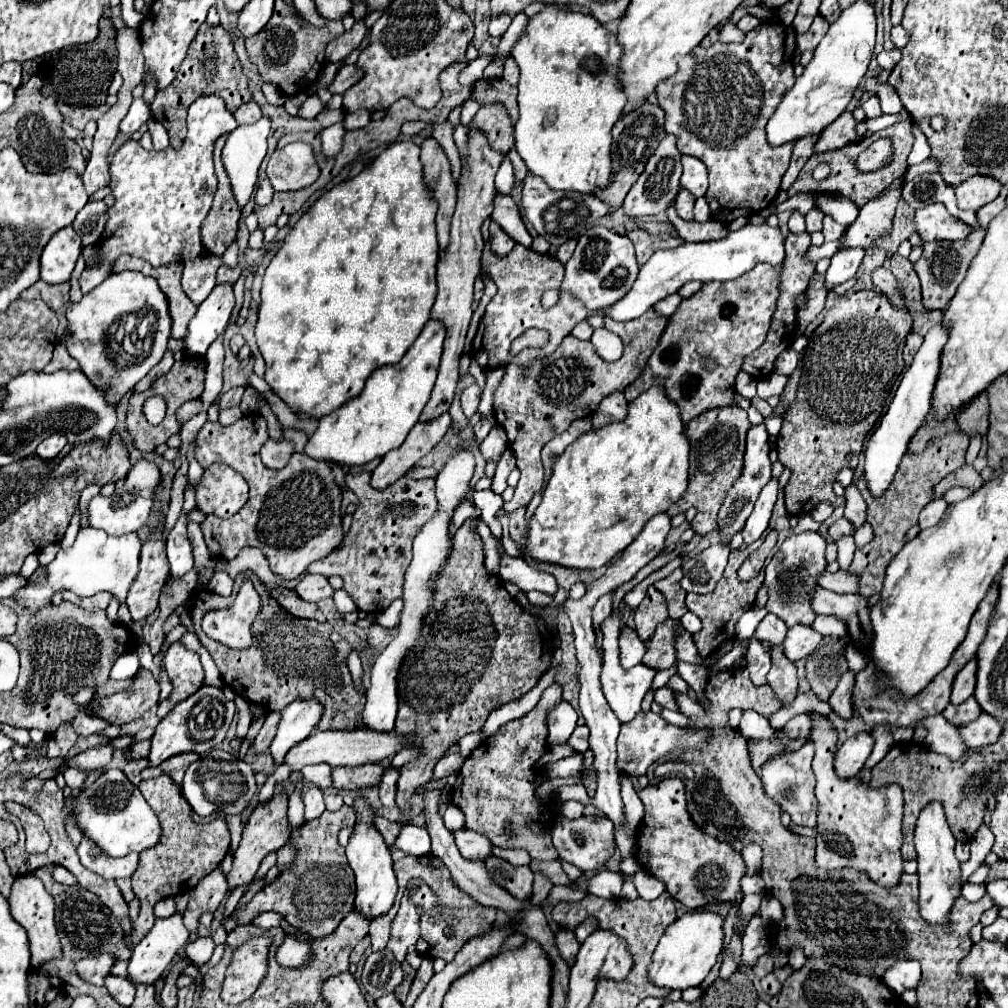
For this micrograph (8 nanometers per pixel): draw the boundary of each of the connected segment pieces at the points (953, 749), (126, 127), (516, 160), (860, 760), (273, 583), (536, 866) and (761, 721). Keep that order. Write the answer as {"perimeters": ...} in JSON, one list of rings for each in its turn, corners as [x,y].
{"perimeters":[[[[942,715],[926,717],[922,727],[928,729],[928,739],[932,739],[932,751],[948,755],[950,761],[958,761],[966,751],[966,743],[962,741],[958,729],[954,729]]],[[[134,99],[134,103],[130,105],[130,111],[128,115],[122,119],[120,123],[120,133],[126,133],[126,135],[132,135],[136,133],[146,121],[150,119],[150,107],[144,103],[144,99]]],[[[513,147],[510,152],[508,153],[507,157],[510,159],[514,173],[515,173],[515,187],[520,185],[524,178],[526,177],[528,173],[528,169],[526,167],[526,164],[518,155],[518,152],[516,151],[515,147]]],[[[860,733],[844,741],[838,747],[836,757],[834,757],[836,775],[842,779],[854,777],[854,773],[858,773],[864,767],[864,761],[872,753],[872,745],[874,745],[874,739],[870,733]]],[[[246,547],[240,551],[240,555],[232,561],[228,561],[226,565],[226,573],[236,579],[238,573],[244,573],[244,571],[254,571],[256,577],[272,591],[276,587],[284,587],[286,583],[280,581],[280,577],[274,577],[274,573],[270,573],[270,567],[268,567],[268,561],[264,559],[262,551],[260,549],[254,549],[254,547]]],[[[530,861],[530,869],[534,873],[542,873],[546,879],[550,879],[554,885],[572,885],[574,881],[570,881],[560,865],[560,861]]],[[[744,711],[742,719],[740,719],[740,727],[738,731],[744,735],[744,737],[756,737],[756,739],[768,739],[772,737],[772,727],[768,725],[768,721],[754,713],[754,711]]]]}

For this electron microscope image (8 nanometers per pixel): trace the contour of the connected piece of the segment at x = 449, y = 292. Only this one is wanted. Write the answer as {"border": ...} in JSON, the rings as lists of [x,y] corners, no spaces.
{"border":[[[468,131],[468,165],[462,169],[462,179],[458,185],[458,205],[452,217],[452,229],[450,229],[450,245],[446,253],[440,253],[438,261],[438,297],[432,307],[430,319],[442,321],[446,327],[446,339],[444,339],[444,353],[442,353],[442,363],[440,363],[440,373],[432,391],[432,399],[428,401],[426,409],[420,415],[420,423],[434,421],[436,417],[444,415],[450,409],[450,403],[454,399],[456,383],[458,383],[458,363],[460,355],[464,351],[464,339],[466,331],[472,319],[472,285],[476,277],[480,275],[480,257],[482,257],[482,233],[480,227],[484,219],[492,215],[494,209],[494,197],[498,195],[494,187],[494,175],[502,163],[502,157],[486,145],[486,137],[482,133]]]}

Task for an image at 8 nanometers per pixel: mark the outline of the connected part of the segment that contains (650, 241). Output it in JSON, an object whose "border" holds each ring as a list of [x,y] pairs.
{"border":[[[638,227],[628,233],[628,239],[630,239],[630,241],[634,243],[634,247],[636,247],[636,259],[638,259],[638,265],[640,265],[640,267],[650,259],[650,255],[652,255],[654,251],[680,247],[680,245],[684,243],[680,237],[676,239],[676,237],[670,235],[670,233],[652,235],[652,233],[648,233],[648,231],[644,231],[644,229],[638,229]]]}

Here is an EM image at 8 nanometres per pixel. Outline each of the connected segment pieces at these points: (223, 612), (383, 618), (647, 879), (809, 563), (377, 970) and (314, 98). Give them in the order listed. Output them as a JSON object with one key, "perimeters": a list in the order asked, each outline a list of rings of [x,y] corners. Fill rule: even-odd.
{"perimeters":[[[[242,584],[234,605],[206,613],[202,619],[202,629],[210,639],[220,641],[230,649],[248,649],[254,645],[252,623],[260,609],[262,609],[260,595],[254,591],[243,591]],[[214,631],[220,633],[218,635],[220,639],[212,635]]],[[[402,598],[394,600],[388,608],[376,615],[376,622],[384,628],[396,627],[400,621],[403,604]]],[[[644,869],[634,873],[634,887],[642,899],[654,899],[658,893],[664,893],[664,883],[650,877]]],[[[806,531],[800,535],[788,537],[780,549],[774,553],[772,561],[766,567],[766,585],[770,587],[768,591],[768,603],[766,609],[774,615],[778,615],[788,627],[794,625],[812,625],[816,613],[810,609],[810,601],[806,601],[806,593],[814,589],[818,573],[826,571],[826,561],[824,561],[824,551],[826,551],[826,541],[818,533]]],[[[380,951],[368,955],[362,971],[362,985],[372,999],[392,993],[400,983],[402,983],[402,967],[392,953]]],[[[310,95],[310,97],[304,101],[304,105],[300,107],[300,117],[304,117],[304,119],[314,119],[322,109],[324,109],[324,105],[322,105],[322,101],[318,99],[318,95]]]]}

